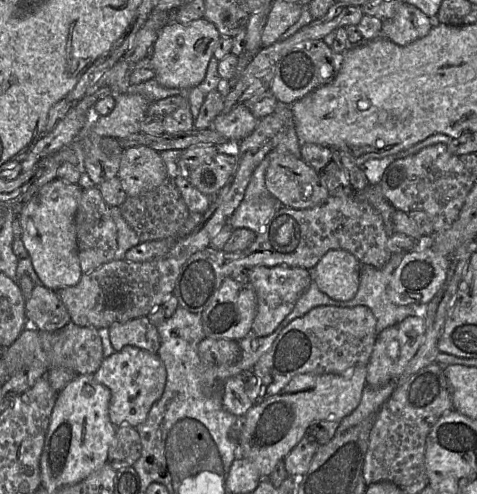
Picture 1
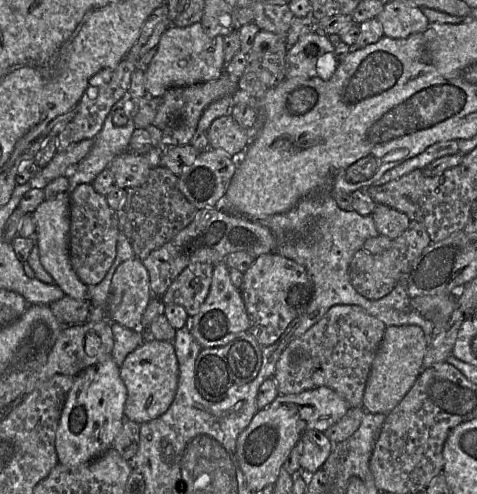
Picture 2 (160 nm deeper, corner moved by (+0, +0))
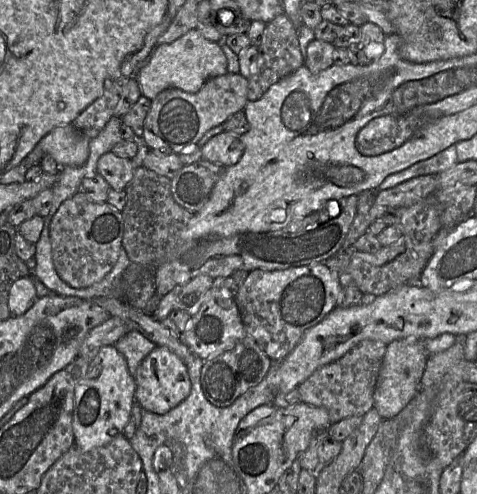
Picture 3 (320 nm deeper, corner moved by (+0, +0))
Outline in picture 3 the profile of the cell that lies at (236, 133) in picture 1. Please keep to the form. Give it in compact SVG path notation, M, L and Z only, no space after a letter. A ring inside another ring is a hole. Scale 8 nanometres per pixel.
M221 132L213 136L202 148L202 159L229 167L242 157L244 145L240 136L230 132Z

